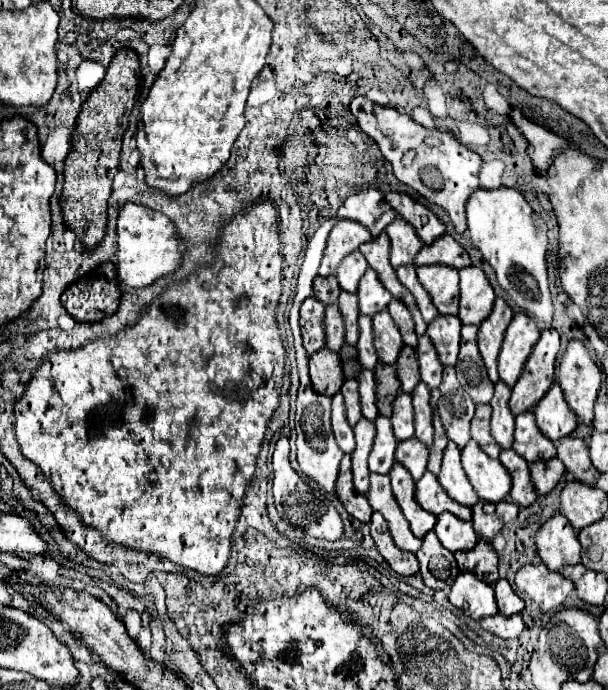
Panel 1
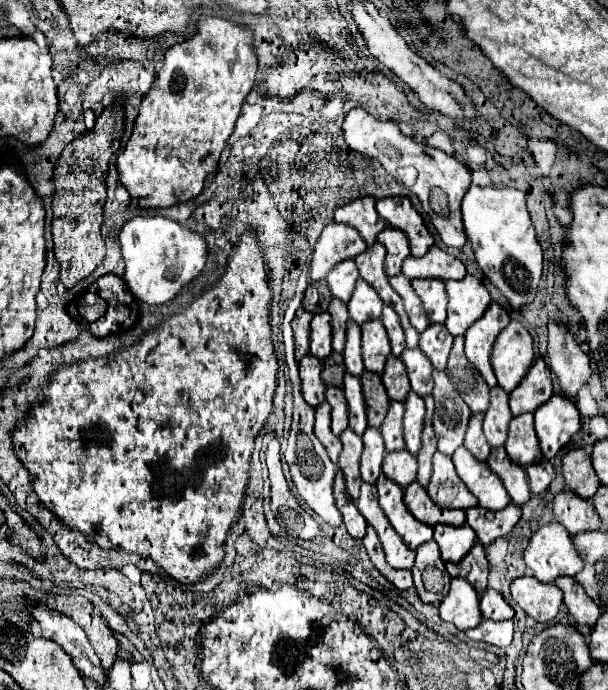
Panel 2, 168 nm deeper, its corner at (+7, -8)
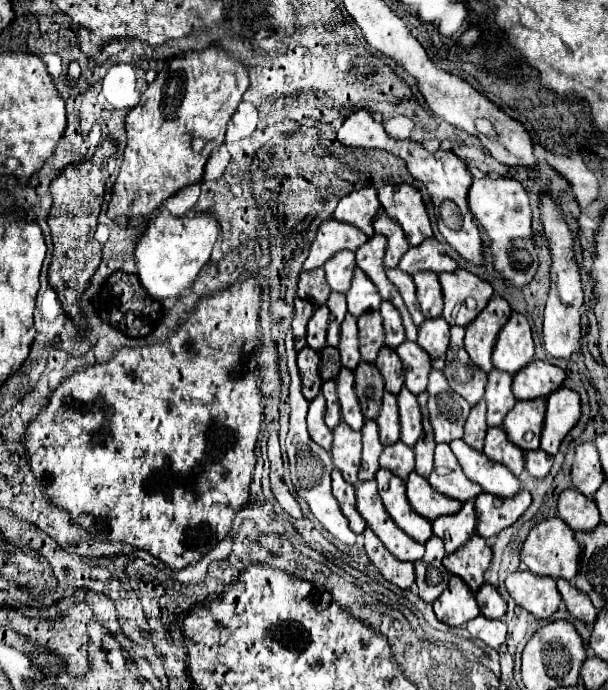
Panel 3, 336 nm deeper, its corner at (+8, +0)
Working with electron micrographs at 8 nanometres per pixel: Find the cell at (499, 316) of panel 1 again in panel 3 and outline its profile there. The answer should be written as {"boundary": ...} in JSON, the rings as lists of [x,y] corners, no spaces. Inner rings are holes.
{"boundary":[[[492,296],[488,306],[480,312],[480,316],[476,316],[476,320],[472,320],[472,324],[466,326],[466,352],[470,354],[474,364],[480,366],[484,372],[490,372],[494,368],[490,360],[492,348],[498,332],[508,322],[510,314],[510,304],[500,296]]]}

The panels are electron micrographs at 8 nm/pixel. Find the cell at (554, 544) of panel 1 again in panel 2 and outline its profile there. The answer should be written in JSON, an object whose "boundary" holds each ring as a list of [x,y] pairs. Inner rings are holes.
{"boundary":[[[551,522],[541,526],[529,540],[529,546],[525,548],[525,562],[527,566],[533,570],[533,576],[541,582],[553,582],[557,576],[575,576],[581,568],[583,568],[583,560],[579,556],[579,552],[575,550],[569,534],[565,532],[565,528],[561,528],[561,524]]]}

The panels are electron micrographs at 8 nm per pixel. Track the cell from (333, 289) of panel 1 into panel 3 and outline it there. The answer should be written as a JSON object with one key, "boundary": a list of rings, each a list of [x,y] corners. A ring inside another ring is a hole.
{"boundary":[[[302,270],[300,278],[298,278],[298,296],[304,300],[310,300],[314,306],[322,306],[326,304],[328,296],[330,296],[330,286],[324,278],[324,270]]]}

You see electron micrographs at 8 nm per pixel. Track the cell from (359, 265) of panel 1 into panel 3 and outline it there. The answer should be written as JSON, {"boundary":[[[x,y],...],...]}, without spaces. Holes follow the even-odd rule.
{"boundary":[[[348,250],[338,252],[336,256],[332,256],[332,260],[328,260],[328,264],[324,264],[326,282],[334,292],[348,292],[354,268],[356,268],[354,252]]]}

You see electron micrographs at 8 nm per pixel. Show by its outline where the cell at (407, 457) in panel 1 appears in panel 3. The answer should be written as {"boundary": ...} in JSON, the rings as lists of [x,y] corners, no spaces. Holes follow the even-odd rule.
{"boundary":[[[404,442],[386,446],[380,456],[380,466],[394,472],[398,478],[406,480],[408,474],[414,470],[414,452]]]}

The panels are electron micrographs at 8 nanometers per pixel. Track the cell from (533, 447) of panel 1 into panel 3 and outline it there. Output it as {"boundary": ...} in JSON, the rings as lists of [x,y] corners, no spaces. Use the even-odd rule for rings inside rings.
{"boundary":[[[518,400],[504,418],[504,430],[508,434],[508,440],[522,450],[538,450],[544,412],[546,400]]]}

